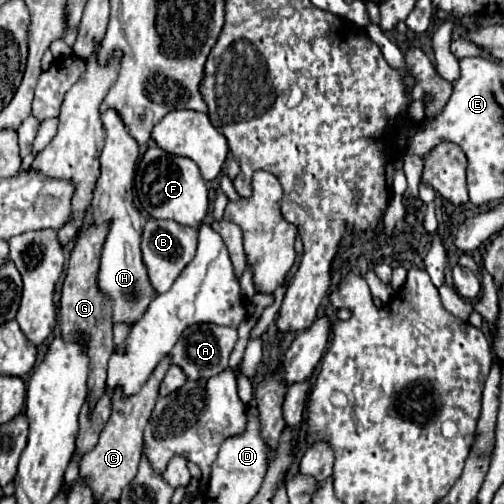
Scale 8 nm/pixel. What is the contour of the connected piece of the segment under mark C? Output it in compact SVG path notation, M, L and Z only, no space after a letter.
M166 354L160 360L160 364L156 366L156 370L152 372L152 376L148 378L148 382L142 386L142 390L138 394L132 394L128 398L124 398L122 394L112 396L112 416L108 418L104 430L100 432L98 444L88 454L84 454L84 458L80 462L80 474L82 474L82 478L88 480L92 492L94 492L94 500L98 500L98 502L118 500L122 488L128 486L128 482L136 476L138 462L142 456L142 444L144 444L142 432L144 432L144 426L154 410L154 404L158 400L158 388L160 388L160 382L168 368L170 368L170 354Z

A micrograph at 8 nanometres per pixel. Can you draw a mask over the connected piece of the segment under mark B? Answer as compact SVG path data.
M150 218L144 226L144 232L142 232L140 250L142 250L142 258L144 258L144 264L146 264L152 288L158 294L162 294L172 286L176 276L194 258L194 254L196 254L196 228L182 226L182 224L172 222L172 220L154 220L154 218Z

